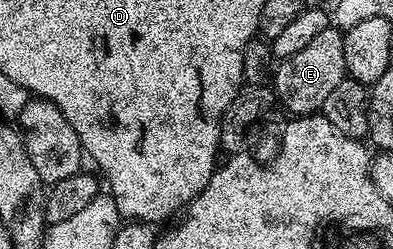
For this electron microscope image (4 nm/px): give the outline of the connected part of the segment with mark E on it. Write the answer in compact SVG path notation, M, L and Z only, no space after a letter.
M328 27L320 31L296 55L283 57L277 62L272 73L274 79L273 96L290 112L290 115L308 117L317 114L321 110L324 99L335 89L336 83L347 80L346 64L344 63L344 39L343 30Z

